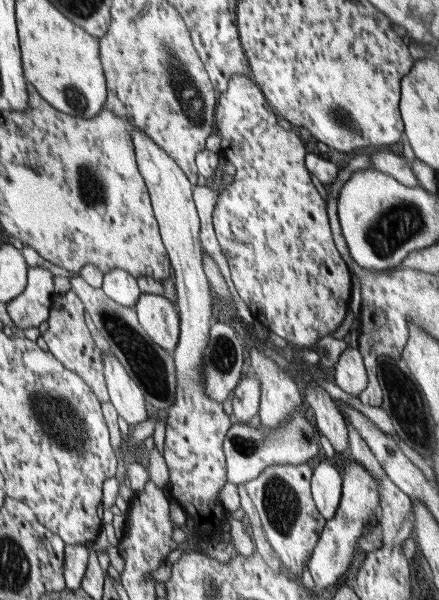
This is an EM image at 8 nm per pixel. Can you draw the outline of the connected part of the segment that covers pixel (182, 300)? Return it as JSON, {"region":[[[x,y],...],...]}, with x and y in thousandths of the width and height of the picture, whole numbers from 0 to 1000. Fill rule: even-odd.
{"region":[[[292,212],[296,215],[296,228],[305,238],[305,255],[310,255],[310,275],[314,285],[337,312],[342,322],[342,342],[346,342],[346,355],[355,362],[360,372],[360,388],[369,395],[369,408],[378,412],[383,432],[387,432],[387,445],[396,455],[396,482],[401,482],[401,518],[410,528],[410,558],[405,558],[405,572],[392,585],[392,598],[396,598],[396,615],[401,615],[401,655],[396,655],[396,668],[392,678],[378,682],[378,695],[374,695],[374,738],[369,738],[369,762],[378,772],[378,785],[383,785],[383,805],[374,808],[374,815],[383,812],[387,825],[383,832],[396,832],[419,858],[424,868],[433,865],[442,872],[442,885],[451,892],[456,902],[483,902],[492,898],[506,885],[510,875],[519,872],[519,852],[515,845],[501,838],[497,825],[510,812],[515,802],[515,758],[506,752],[506,738],[510,738],[510,725],[528,708],[528,692],[515,692],[506,682],[506,672],[478,665],[465,655],[465,582],[474,575],[478,565],[478,528],[492,518],[492,495],[483,492],[483,478],[469,465],[465,445],[460,445],[460,405],[456,405],[456,362],[446,355],[442,345],[442,332],[437,332],[437,305],[428,302],[428,295],[419,292],[419,285],[396,272],[396,265],[387,265],[364,245],[355,245],[355,238],[346,238],[319,215]]]}

